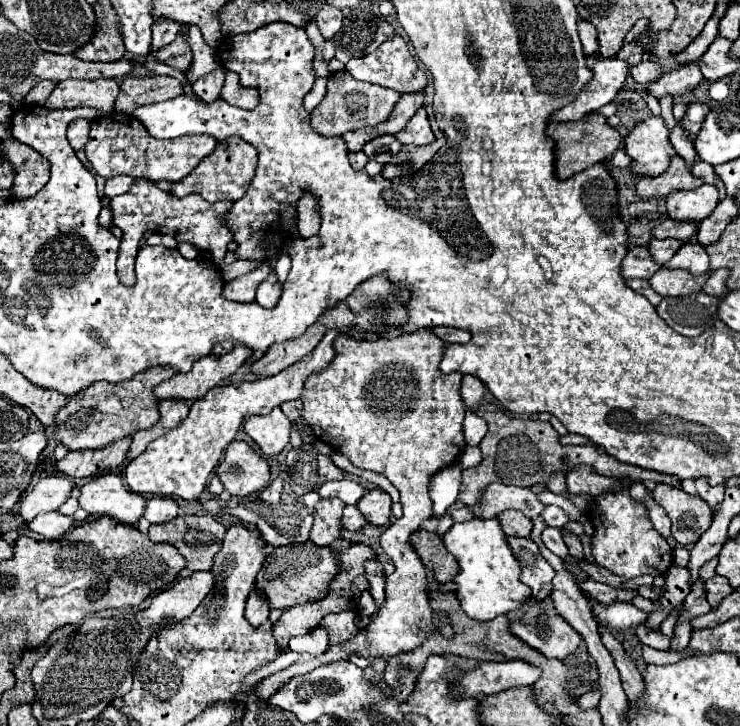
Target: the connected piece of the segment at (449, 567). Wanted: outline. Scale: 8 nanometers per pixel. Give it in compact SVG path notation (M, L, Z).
M417 530L411 534L411 546L419 554L425 568L433 570L433 576L437 582L445 584L451 582L457 574L457 562L455 558L445 550L445 544L439 534Z

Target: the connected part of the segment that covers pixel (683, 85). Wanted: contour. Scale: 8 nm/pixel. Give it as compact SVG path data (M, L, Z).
M693 62L683 68L675 68L669 74L663 74L657 82L651 82L647 86L647 94L657 100L661 100L663 96L681 96L681 94L691 92L701 82L703 82L701 70L699 70L697 62Z

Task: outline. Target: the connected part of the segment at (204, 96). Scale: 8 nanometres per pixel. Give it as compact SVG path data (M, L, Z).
M217 66L217 70L213 70L213 74L207 74L205 78L199 78L193 84L193 94L199 96L203 102L213 102L221 94L223 80L225 80L225 68Z

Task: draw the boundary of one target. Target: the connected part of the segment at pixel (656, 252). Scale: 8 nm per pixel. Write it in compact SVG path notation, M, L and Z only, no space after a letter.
M653 238L653 240L649 242L649 252L653 252L653 260L663 266L663 264L667 264L667 262L671 260L671 256L675 254L675 250L681 248L681 244L683 244L683 242L673 240L673 238L665 238L665 240Z

